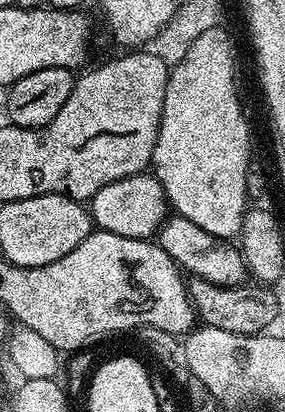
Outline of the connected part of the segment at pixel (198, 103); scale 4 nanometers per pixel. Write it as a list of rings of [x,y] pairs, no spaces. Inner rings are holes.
[[[218,26],[201,33],[189,45],[184,59],[170,68],[159,136],[155,142],[153,174],[163,186],[174,214],[193,221],[193,225],[201,225],[201,229],[213,237],[231,241],[238,236],[243,214],[249,209],[247,173],[252,166],[252,128],[239,119],[237,101],[241,95],[235,92],[235,51],[223,30]]]

